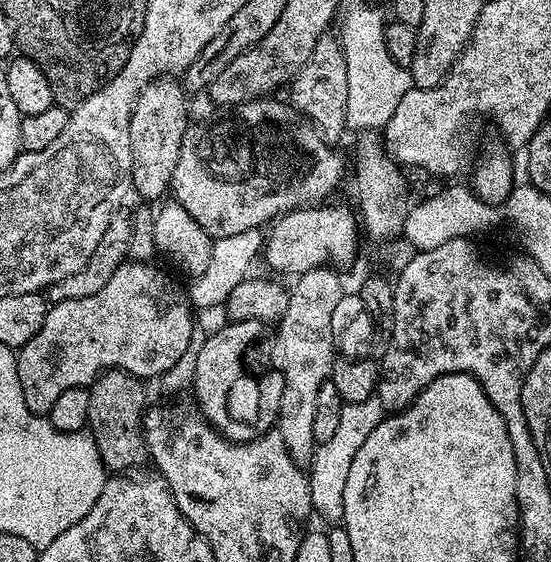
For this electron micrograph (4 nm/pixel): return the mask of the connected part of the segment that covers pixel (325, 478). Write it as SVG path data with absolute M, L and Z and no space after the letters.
M375 394L366 401L345 403L343 415L339 417L337 432L327 442L314 447L313 459L307 464L307 475L311 486L313 511L318 517L321 515L325 520L333 520L329 522L344 521L343 489L347 486L347 470L351 470L351 462L355 462L355 454L363 446L363 441L386 415L387 410Z

